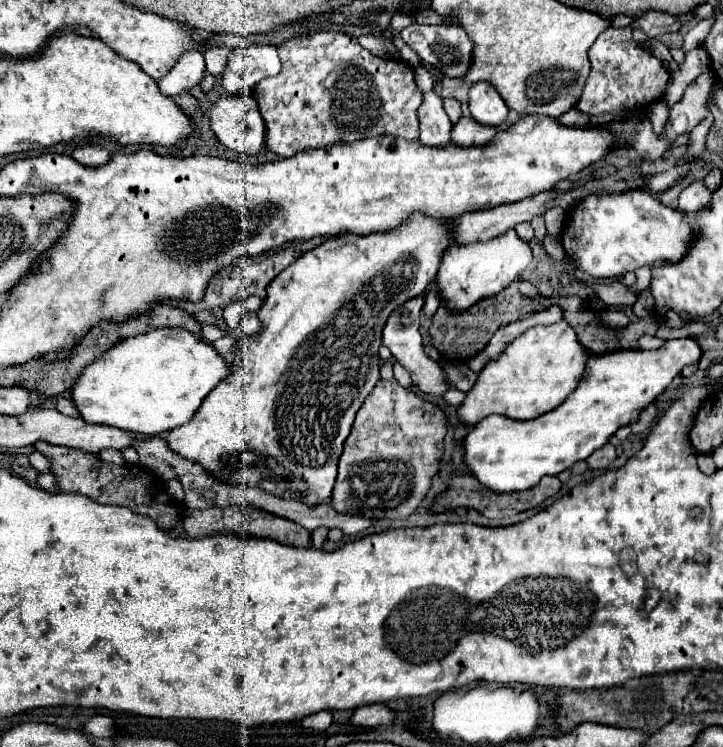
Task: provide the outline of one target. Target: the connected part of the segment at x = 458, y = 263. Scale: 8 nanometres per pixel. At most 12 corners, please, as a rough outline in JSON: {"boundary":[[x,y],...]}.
{"boundary":[[509,230],[449,246],[437,288],[467,310],[509,286],[531,248]]}

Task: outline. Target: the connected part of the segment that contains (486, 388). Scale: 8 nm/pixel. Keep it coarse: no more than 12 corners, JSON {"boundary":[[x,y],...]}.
{"boundary":[[567,320],[527,328],[459,406],[533,420],[577,388],[591,354]]}

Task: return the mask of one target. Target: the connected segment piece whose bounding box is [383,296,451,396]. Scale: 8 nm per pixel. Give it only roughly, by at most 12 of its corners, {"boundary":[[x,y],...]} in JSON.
{"boundary":[[411,298],[389,316],[383,344],[415,386],[443,396],[445,370],[423,352],[419,314]]}

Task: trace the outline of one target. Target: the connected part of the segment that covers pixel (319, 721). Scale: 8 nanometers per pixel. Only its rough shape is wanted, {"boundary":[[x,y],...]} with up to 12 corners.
{"boundary":[[331,710],[307,716],[307,728],[325,730],[333,720]]}

